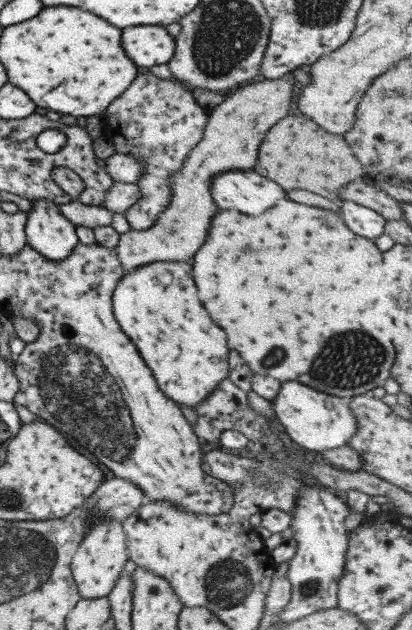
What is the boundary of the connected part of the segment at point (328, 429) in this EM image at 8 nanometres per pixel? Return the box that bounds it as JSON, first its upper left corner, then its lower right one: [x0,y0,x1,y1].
[272,381,358,452]

